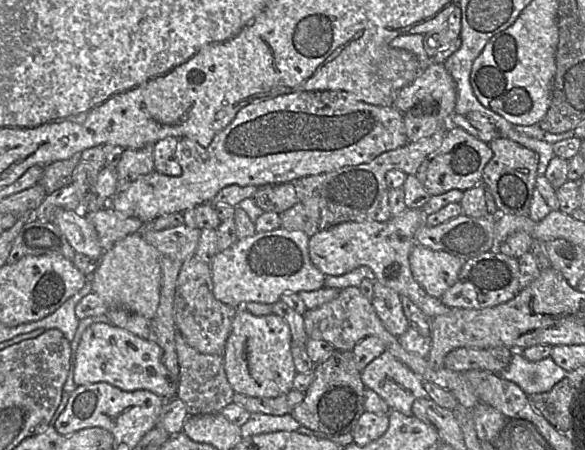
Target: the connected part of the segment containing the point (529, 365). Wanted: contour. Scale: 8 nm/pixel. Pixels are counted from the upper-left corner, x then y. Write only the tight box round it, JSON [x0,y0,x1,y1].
[499,350,567,396]

